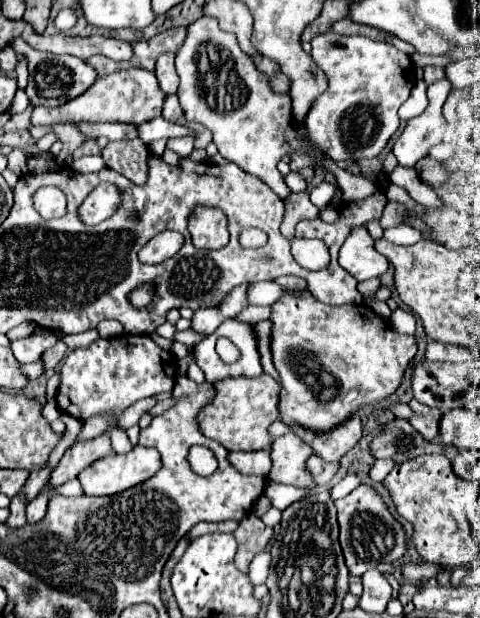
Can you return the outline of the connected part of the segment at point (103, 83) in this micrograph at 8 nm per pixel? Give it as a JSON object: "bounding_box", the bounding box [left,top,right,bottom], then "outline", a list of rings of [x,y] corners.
{"bounding_box":[31,68,165,126],"outline":[[[129,68],[113,72],[105,78],[97,78],[93,88],[85,92],[81,98],[63,104],[61,108],[33,108],[31,126],[53,126],[65,122],[127,122],[127,124],[143,124],[157,116],[161,116],[165,94],[161,92],[157,78],[153,72],[143,68]]]}

